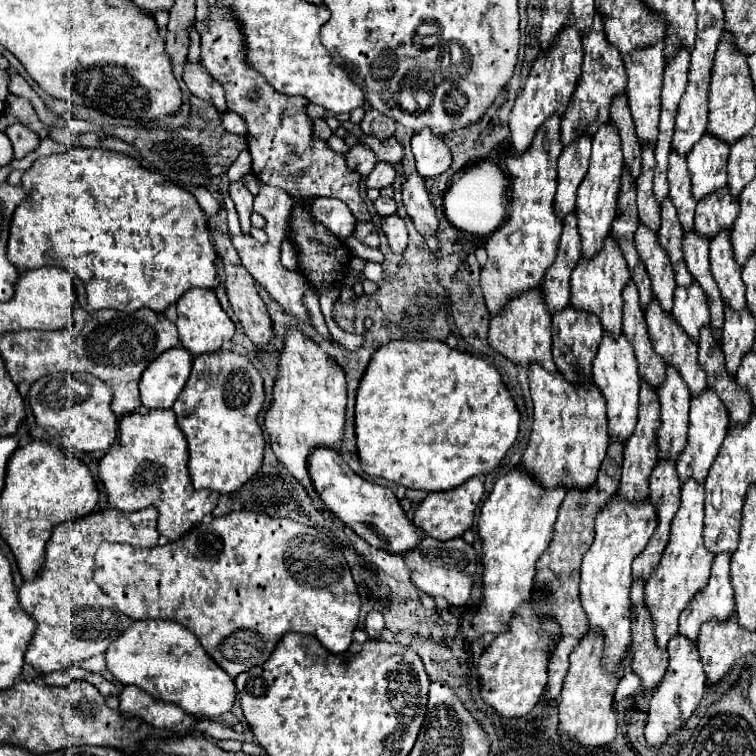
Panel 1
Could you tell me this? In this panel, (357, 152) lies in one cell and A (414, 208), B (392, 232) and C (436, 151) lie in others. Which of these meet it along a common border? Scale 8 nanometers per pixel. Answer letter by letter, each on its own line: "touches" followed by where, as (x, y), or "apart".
A: apart
B: apart
C: apart

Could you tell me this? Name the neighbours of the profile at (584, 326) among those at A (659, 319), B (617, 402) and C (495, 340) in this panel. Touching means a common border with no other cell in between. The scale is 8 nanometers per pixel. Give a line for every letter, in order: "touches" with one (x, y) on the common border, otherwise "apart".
A: apart
B: touches (594, 358)
C: touches (551, 344)

